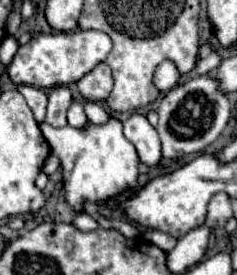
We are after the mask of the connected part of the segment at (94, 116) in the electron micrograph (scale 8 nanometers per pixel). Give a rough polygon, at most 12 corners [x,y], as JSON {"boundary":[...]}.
{"boundary":[[85,103],[91,123],[107,123],[107,111],[101,103]]}

